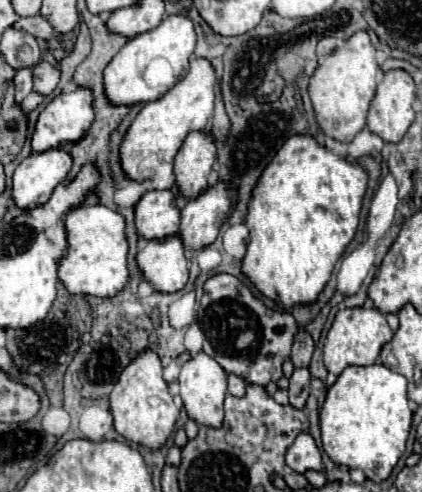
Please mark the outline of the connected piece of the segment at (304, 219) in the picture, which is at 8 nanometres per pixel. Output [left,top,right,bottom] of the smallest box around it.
[242,135,368,307]

